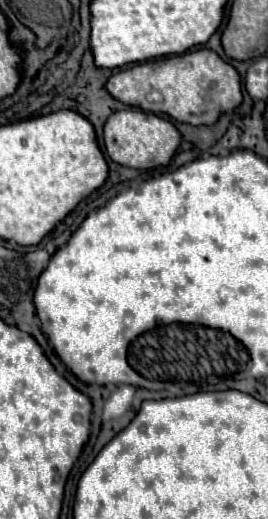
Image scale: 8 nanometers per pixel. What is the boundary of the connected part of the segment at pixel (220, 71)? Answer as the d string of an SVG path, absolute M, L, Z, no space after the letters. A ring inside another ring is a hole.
M206 48L148 60L126 68L108 78L106 90L112 98L126 106L134 106L152 114L164 114L192 126L214 124L220 114L236 108L242 102L238 72Z

